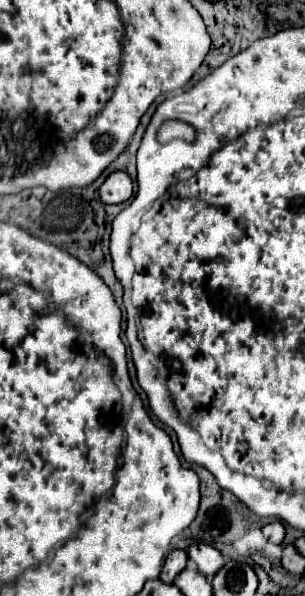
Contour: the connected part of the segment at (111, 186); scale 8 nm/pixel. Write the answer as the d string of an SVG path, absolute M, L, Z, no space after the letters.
M112 171L100 187L100 199L104 203L124 203L132 197L132 179L126 171Z

